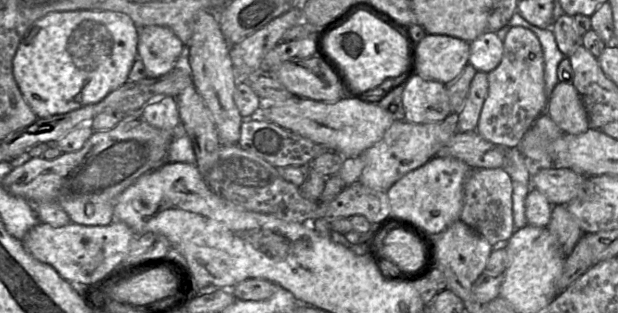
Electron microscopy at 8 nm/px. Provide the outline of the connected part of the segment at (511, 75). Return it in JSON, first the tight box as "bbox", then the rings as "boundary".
{"bbox":[477,27,548,147],"boundary":[[[513,27],[504,40],[500,64],[488,73],[488,95],[484,102],[477,133],[502,147],[518,147],[523,136],[544,113],[548,105],[545,94],[544,55],[537,36],[524,27]]]}

